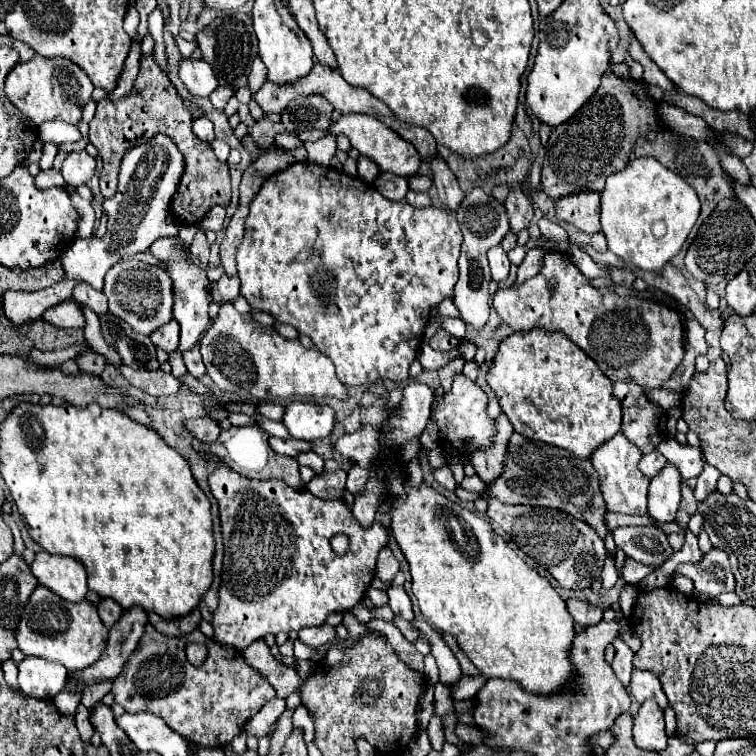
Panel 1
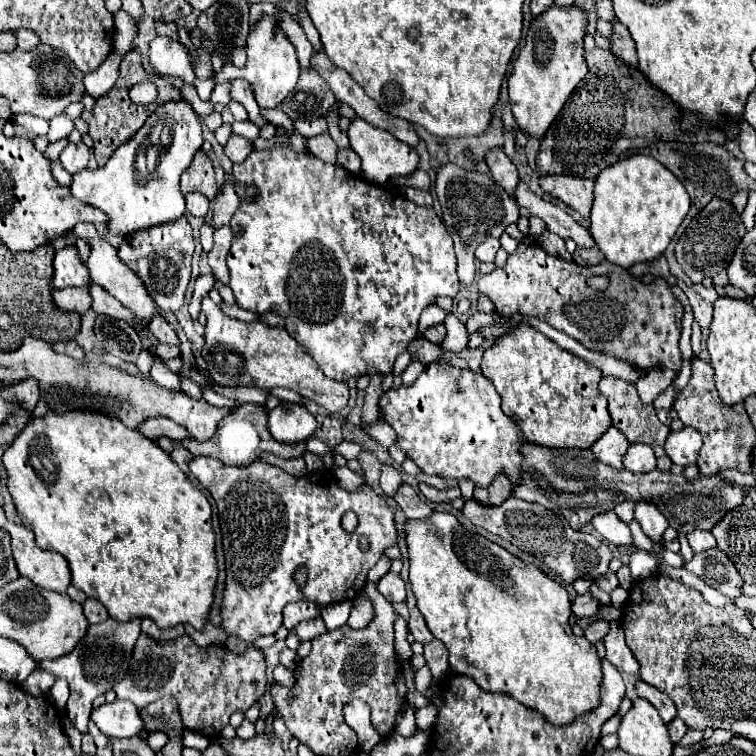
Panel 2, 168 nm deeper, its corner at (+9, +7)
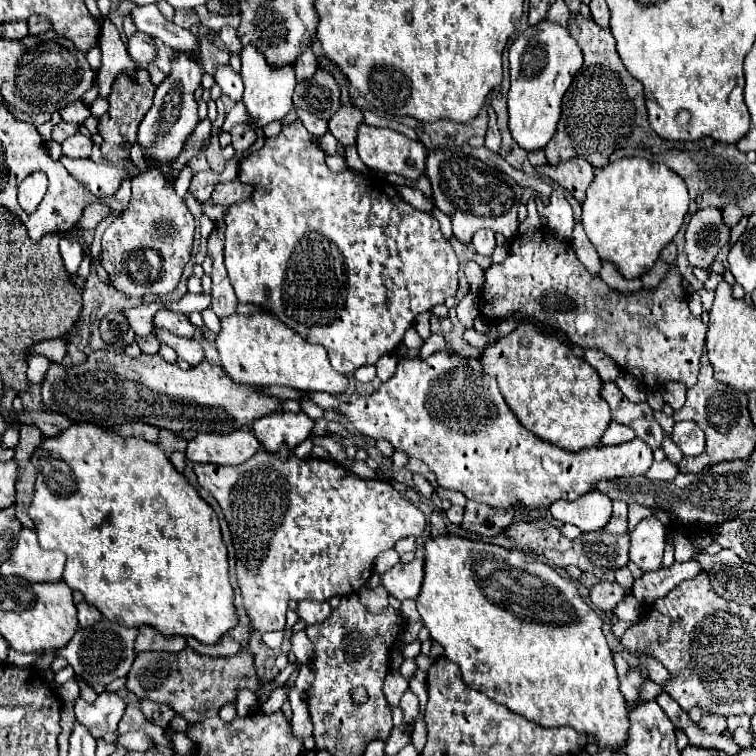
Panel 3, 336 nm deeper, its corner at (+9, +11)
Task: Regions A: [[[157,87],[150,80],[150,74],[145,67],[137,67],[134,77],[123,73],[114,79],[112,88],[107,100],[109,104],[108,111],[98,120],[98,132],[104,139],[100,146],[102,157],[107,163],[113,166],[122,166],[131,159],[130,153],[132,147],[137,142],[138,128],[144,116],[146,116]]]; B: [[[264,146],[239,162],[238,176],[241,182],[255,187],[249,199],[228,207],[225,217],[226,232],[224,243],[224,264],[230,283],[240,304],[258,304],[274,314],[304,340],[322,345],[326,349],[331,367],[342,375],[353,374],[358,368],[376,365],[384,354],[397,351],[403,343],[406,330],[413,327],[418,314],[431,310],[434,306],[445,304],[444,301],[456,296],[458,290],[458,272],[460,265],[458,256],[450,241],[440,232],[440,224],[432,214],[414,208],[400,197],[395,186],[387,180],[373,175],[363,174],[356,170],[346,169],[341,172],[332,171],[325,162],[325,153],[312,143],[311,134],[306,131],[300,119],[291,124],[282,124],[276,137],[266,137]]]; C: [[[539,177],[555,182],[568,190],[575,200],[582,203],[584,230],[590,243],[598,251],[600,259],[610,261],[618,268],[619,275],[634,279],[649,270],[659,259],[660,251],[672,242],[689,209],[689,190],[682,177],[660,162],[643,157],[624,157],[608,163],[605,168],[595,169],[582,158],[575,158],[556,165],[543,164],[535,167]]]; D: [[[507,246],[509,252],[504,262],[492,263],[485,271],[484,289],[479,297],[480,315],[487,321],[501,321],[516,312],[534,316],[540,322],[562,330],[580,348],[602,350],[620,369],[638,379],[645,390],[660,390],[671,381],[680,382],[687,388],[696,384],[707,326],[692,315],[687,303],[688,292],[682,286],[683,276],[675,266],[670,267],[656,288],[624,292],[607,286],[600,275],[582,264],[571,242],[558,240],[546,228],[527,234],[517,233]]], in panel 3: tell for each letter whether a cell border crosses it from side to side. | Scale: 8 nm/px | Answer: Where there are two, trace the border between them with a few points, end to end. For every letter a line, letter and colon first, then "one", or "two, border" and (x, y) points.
A: one
B: one
C: two, border (595, 169), (592, 181), (585, 192), (583, 203)
D: one

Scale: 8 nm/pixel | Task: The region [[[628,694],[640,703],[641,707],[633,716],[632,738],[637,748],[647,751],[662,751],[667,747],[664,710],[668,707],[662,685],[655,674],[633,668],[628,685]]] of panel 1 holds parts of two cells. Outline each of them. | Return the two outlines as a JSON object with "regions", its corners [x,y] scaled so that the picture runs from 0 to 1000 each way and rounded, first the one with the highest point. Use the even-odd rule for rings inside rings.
{"regions":[[[[837,884],[831,906],[831,918],[836,918],[847,931],[861,923],[866,925],[874,939],[884,935],[884,925],[877,915],[876,906],[870,896],[861,892],[860,888]]],[[[854,925],[845,940],[837,947],[836,976],[843,989],[856,993],[876,993],[882,988],[878,939],[872,937],[866,925]]]]}

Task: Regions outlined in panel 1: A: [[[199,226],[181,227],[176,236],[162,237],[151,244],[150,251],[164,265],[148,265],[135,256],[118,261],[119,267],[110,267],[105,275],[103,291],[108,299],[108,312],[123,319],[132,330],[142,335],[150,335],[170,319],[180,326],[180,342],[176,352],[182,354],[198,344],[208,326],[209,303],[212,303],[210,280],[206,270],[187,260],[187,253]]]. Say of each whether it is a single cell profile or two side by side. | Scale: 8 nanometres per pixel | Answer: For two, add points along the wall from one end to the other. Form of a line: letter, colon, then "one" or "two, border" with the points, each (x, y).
A: two, border (163, 265), (171, 279), (174, 299), (171, 307), (172, 317)

